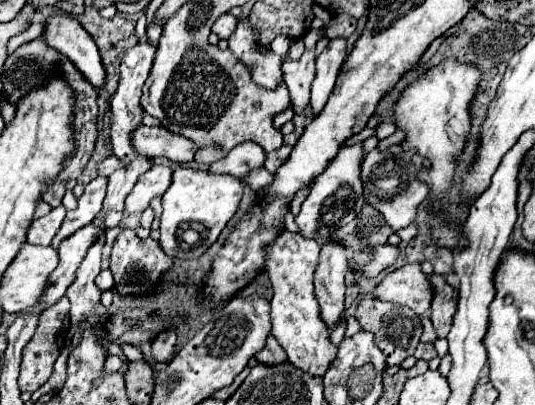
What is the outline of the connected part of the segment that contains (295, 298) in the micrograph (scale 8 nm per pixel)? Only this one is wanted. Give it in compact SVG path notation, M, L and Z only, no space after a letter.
M286 227L280 231L276 241L264 247L264 269L270 275L274 297L270 301L272 311L272 335L284 347L288 361L302 371L312 375L324 375L328 365L336 357L336 347L330 343L330 331L318 313L314 297L314 271L320 261L320 243L304 239L298 233L290 233Z

